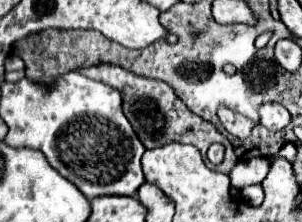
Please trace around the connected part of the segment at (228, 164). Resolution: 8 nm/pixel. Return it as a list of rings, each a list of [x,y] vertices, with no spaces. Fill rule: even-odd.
[[[96,65],[96,67],[88,67],[88,69],[76,69],[76,73],[84,75],[84,77],[90,77],[94,81],[102,81],[114,89],[120,91],[122,95],[122,109],[124,109],[124,115],[128,117],[128,121],[132,123],[136,135],[140,137],[140,141],[144,143],[146,149],[154,149],[154,147],[162,147],[170,141],[178,141],[178,143],[188,143],[188,145],[194,145],[202,151],[202,155],[206,157],[206,151],[212,143],[222,143],[226,147],[226,155],[224,155],[224,161],[220,165],[212,165],[212,169],[216,171],[222,171],[222,173],[230,173],[232,165],[236,165],[236,155],[234,155],[234,149],[230,145],[230,141],[208,121],[203,120],[198,115],[191,112],[178,97],[176,93],[168,83],[164,81],[158,81],[158,79],[148,79],[148,77],[140,77],[140,75],[132,75],[128,69],[122,69],[122,67],[116,67],[116,65]],[[194,129],[195,135],[204,135],[204,141],[194,141]]]

